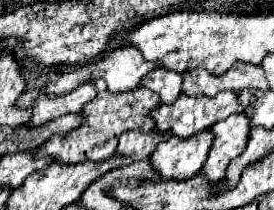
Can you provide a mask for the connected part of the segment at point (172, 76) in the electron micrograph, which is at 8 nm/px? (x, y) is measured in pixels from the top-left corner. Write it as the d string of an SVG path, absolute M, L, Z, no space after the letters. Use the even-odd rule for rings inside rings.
M158 68L158 70L152 70L150 74L146 74L142 78L140 86L146 86L152 92L156 92L162 98L162 104L172 104L182 92L182 78L184 78L184 74L180 74L180 72Z

